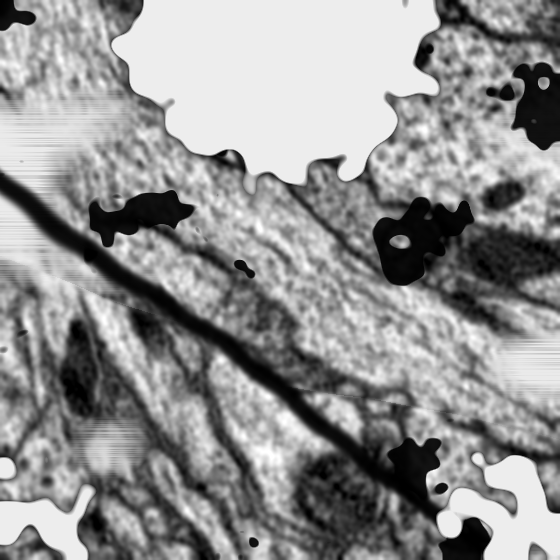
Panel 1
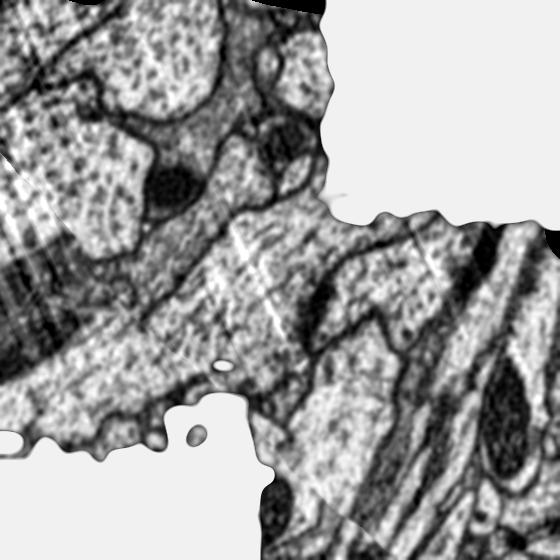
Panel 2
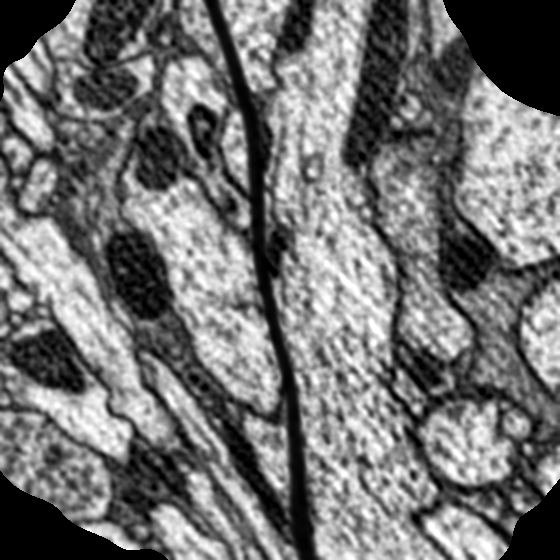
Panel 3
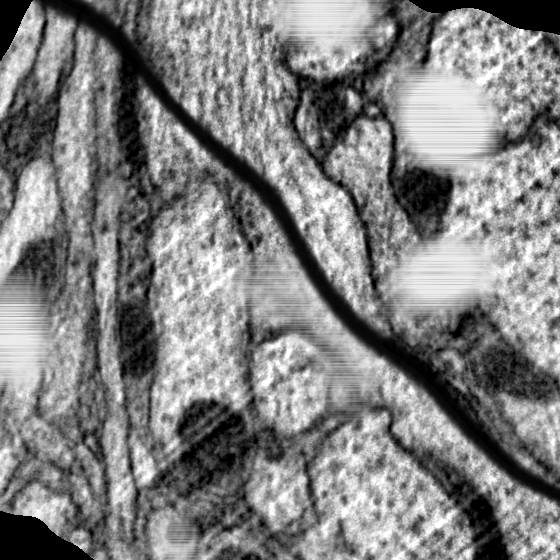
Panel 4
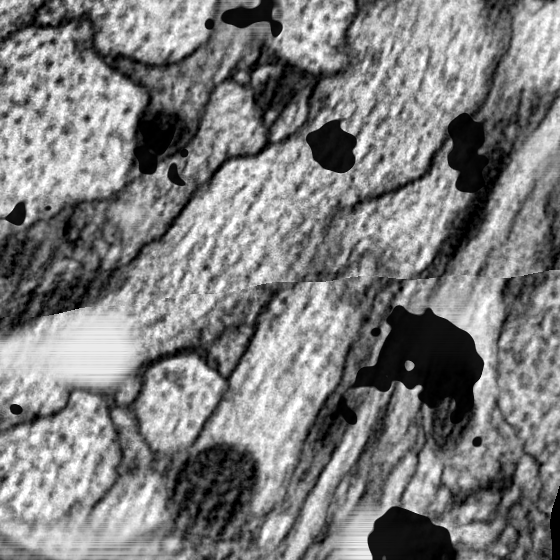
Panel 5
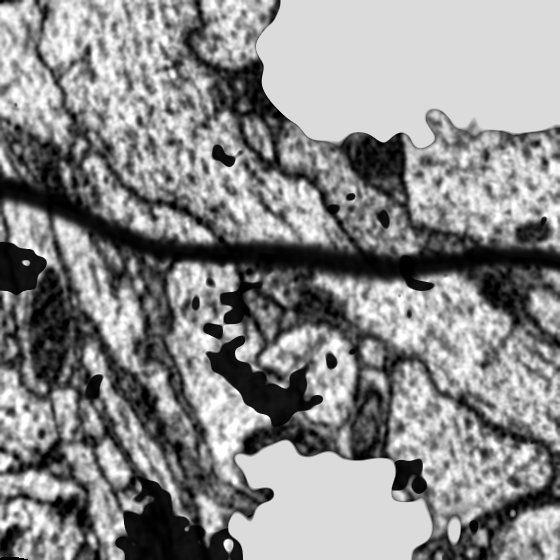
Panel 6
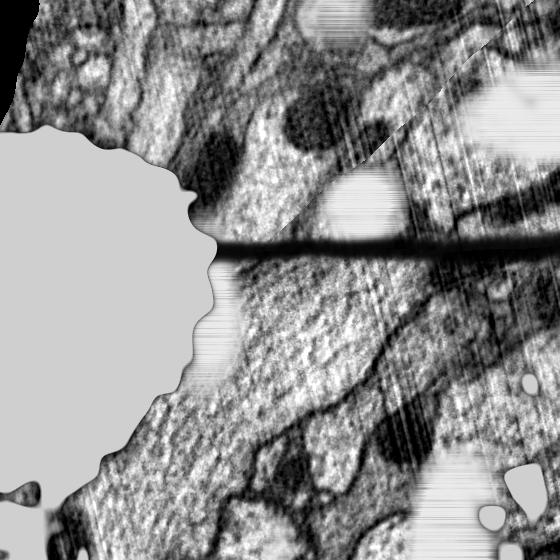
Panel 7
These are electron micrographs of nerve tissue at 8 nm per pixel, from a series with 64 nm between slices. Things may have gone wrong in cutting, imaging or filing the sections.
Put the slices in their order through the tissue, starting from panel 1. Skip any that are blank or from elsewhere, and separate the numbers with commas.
1, 6, 2, 5, 4, 7, 3

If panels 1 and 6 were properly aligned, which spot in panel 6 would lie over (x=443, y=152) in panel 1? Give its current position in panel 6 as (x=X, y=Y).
(x=478, y=182)

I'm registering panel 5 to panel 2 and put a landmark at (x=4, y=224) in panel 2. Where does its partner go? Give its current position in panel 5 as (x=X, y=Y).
(x=18, y=188)

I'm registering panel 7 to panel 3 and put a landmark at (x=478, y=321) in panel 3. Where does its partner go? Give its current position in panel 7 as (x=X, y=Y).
(x=363, y=484)

